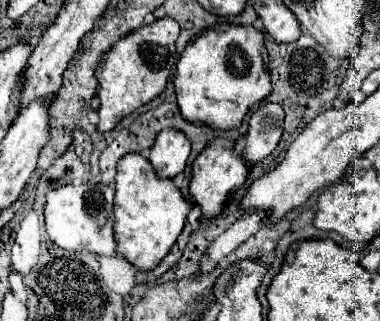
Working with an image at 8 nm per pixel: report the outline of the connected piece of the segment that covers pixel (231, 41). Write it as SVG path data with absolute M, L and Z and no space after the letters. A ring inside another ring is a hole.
M216 24L198 34L182 52L174 74L174 90L182 118L212 130L238 128L246 112L272 92L268 62L264 36L252 26Z

